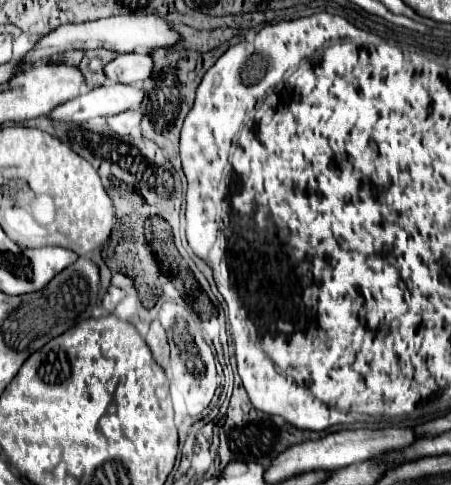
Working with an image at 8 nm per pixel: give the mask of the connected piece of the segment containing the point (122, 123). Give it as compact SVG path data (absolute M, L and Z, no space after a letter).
M126 111L116 117L108 117L108 125L118 133L118 135L128 135L132 129L138 127L142 119L142 111Z

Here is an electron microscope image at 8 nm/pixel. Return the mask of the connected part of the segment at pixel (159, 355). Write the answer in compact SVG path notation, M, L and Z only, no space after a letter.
M158 319L152 321L150 331L148 331L148 335L146 335L146 343L148 343L148 347L152 349L152 355L154 355L156 363L158 363L160 367L166 367L168 355L170 355L170 347L168 347L166 333L164 333L162 325L158 323Z

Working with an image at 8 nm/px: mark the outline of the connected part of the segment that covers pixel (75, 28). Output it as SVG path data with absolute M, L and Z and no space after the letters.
M116 15L92 23L80 23L80 25L62 25L44 39L40 39L26 55L26 63L38 63L38 59L50 59L58 53L72 51L72 49L112 49L116 53L138 53L138 51L152 51L152 49L162 49L162 47L174 47L180 43L180 33L162 17L158 15Z

